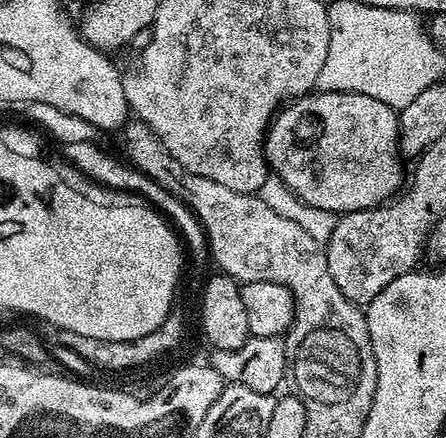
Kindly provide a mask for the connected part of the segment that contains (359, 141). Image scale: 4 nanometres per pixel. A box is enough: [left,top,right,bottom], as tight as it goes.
[263,90,404,216]

